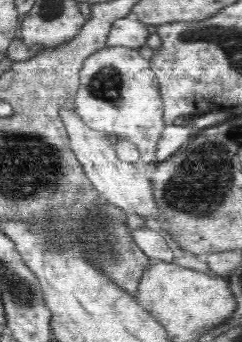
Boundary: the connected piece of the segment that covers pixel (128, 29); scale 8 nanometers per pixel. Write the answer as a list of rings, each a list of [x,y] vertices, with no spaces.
[[[132,16],[116,19],[110,29],[108,47],[128,47],[146,53],[147,38],[150,37],[147,25]]]

